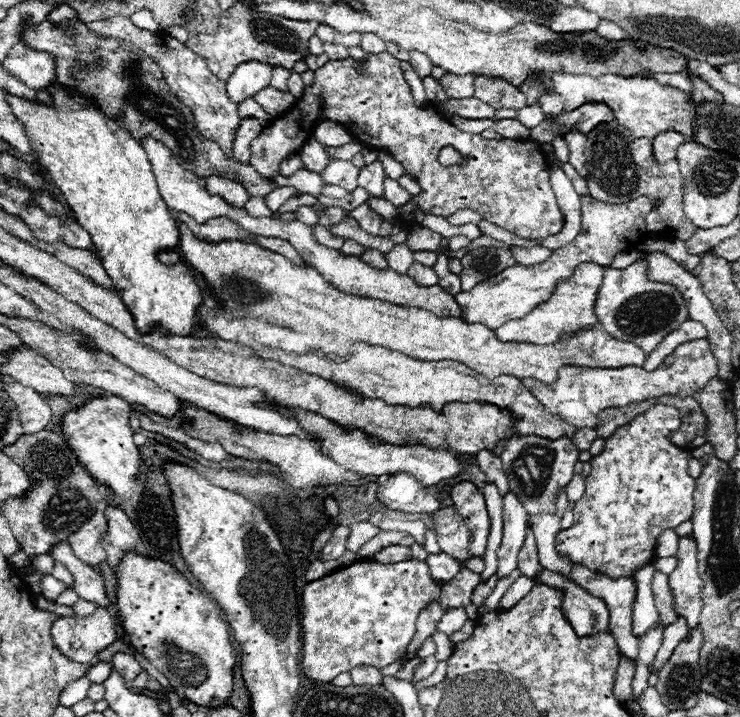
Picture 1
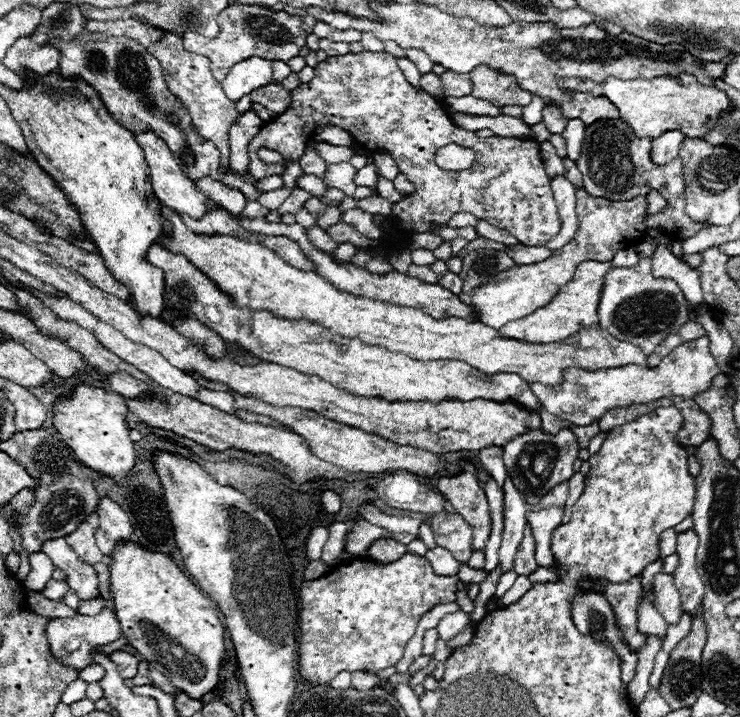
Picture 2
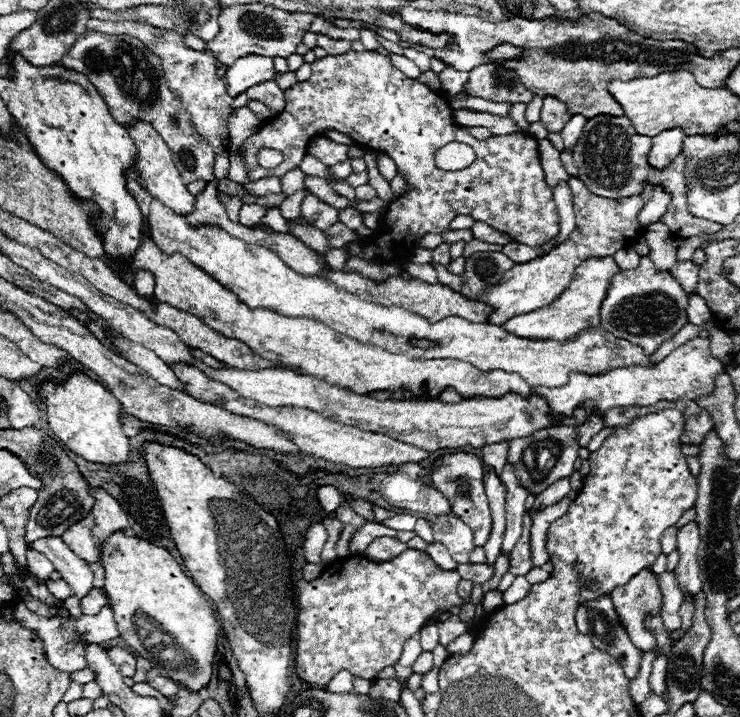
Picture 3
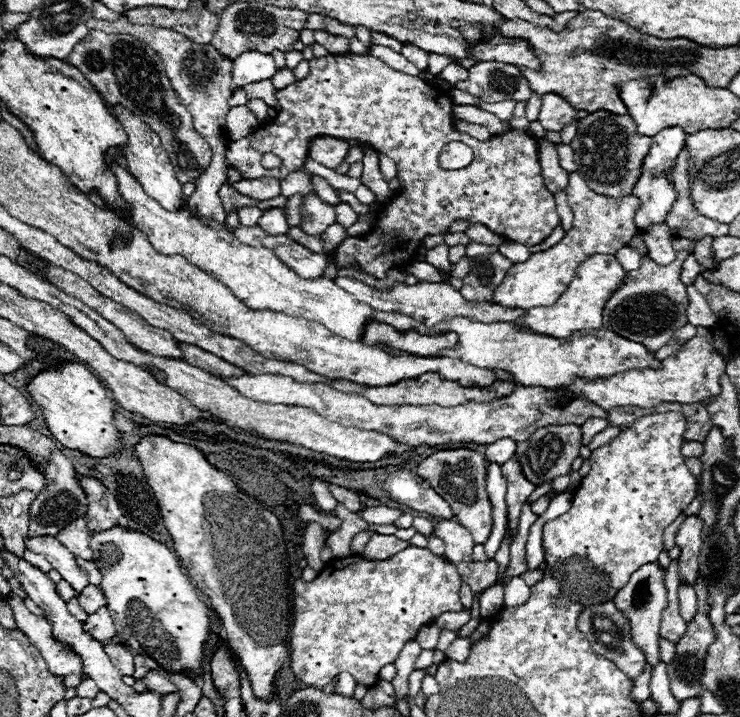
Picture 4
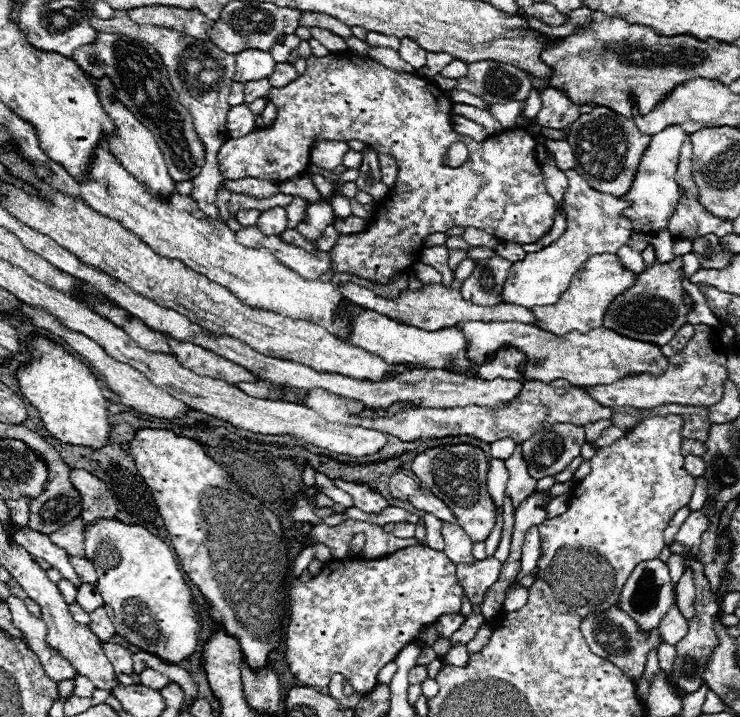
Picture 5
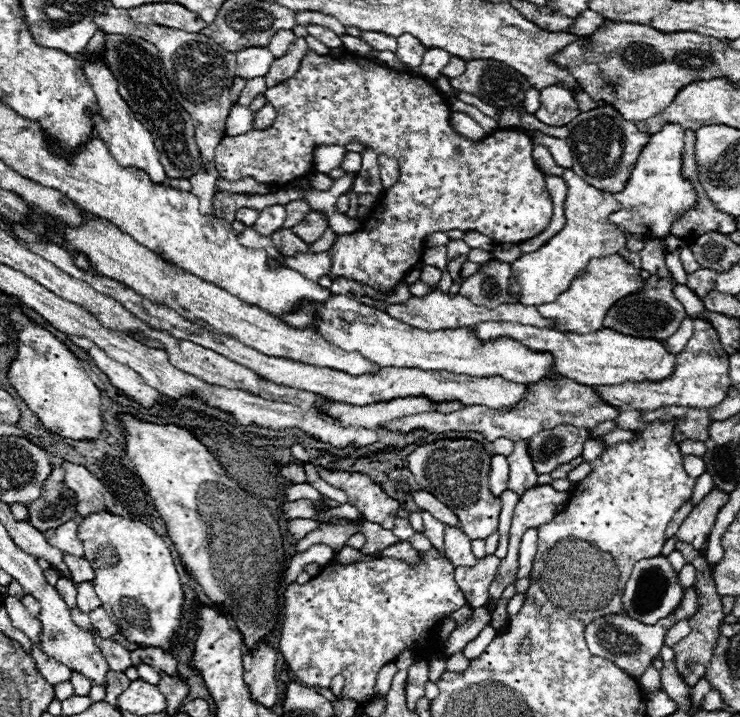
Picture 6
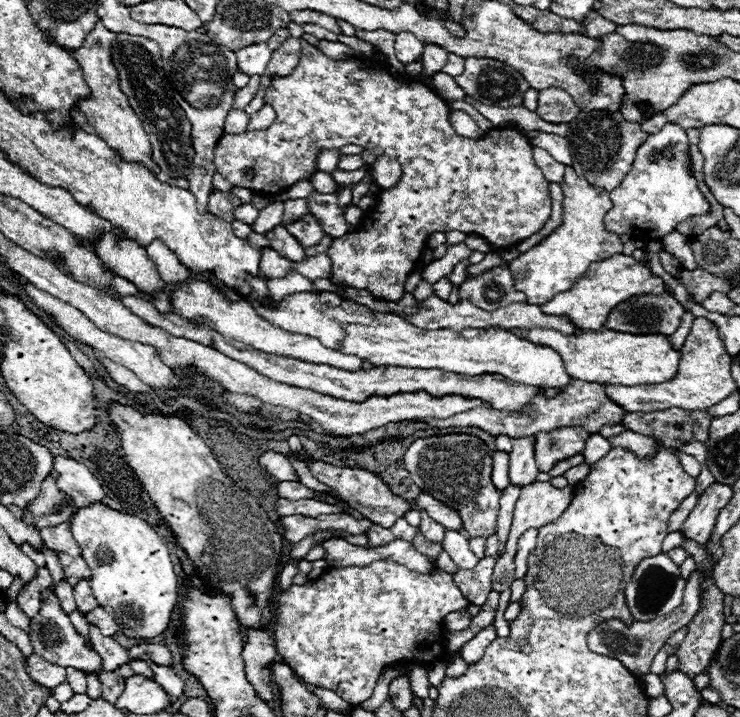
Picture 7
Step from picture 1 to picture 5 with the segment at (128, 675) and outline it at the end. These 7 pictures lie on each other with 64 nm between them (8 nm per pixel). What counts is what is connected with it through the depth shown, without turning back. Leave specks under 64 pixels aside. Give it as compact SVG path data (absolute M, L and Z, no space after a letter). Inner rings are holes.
M100 642L106 658L110 660L110 664L114 666L114 672L122 672L122 674L130 674L132 672L132 652L126 650L120 644L112 644L112 642Z

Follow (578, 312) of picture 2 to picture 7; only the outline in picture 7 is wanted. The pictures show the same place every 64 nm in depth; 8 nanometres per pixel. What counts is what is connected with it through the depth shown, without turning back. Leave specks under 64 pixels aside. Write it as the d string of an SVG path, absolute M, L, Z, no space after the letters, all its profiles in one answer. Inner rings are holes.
M614 254L612 258L606 258L604 262L592 262L592 266L588 268L588 274L584 274L584 278L580 278L580 282L576 282L576 286L572 286L572 290L558 294L556 298L552 298L552 302L544 304L542 310L548 314L566 314L568 318L572 318L574 326L578 326L582 330L600 330L604 326L610 310L614 306L618 306L620 302L624 302L632 296L664 294L664 292L670 294L670 288L664 286L662 278L654 276L648 268L644 268L632 256Z

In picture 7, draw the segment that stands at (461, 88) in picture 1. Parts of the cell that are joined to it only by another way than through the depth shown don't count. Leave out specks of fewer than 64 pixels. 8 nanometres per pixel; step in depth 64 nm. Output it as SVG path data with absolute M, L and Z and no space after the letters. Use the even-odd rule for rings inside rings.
M450 54L448 60L446 60L446 64L444 64L444 70L442 70L442 72L452 74L452 78L460 76L460 74L464 72L464 60L462 60L462 58L456 58L454 54Z

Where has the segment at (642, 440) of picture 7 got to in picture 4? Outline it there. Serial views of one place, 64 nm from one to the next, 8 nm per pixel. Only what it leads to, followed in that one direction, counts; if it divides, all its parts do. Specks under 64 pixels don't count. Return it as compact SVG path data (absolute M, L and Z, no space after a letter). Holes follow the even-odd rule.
M608 426L606 430L602 430L596 438L592 438L592 442L588 444L588 448L590 450L596 450L596 448L600 448L600 446L604 446L604 444L608 444L608 442L612 442L614 438L616 438L616 434L620 434L622 430L620 428L616 428L616 426Z

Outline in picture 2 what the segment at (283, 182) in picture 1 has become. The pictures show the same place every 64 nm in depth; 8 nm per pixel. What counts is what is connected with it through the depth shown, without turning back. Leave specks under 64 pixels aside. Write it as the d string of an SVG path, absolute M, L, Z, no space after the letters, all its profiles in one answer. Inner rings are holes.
M302 174L302 176L298 178L298 188L306 190L306 192L310 192L312 196L318 196L318 198L322 198L322 196L326 194L326 190L328 190L328 186L324 184L322 178L310 176L310 174ZM266 176L266 178L258 180L256 186L260 192L272 192L272 190L282 188L282 178L280 176Z

